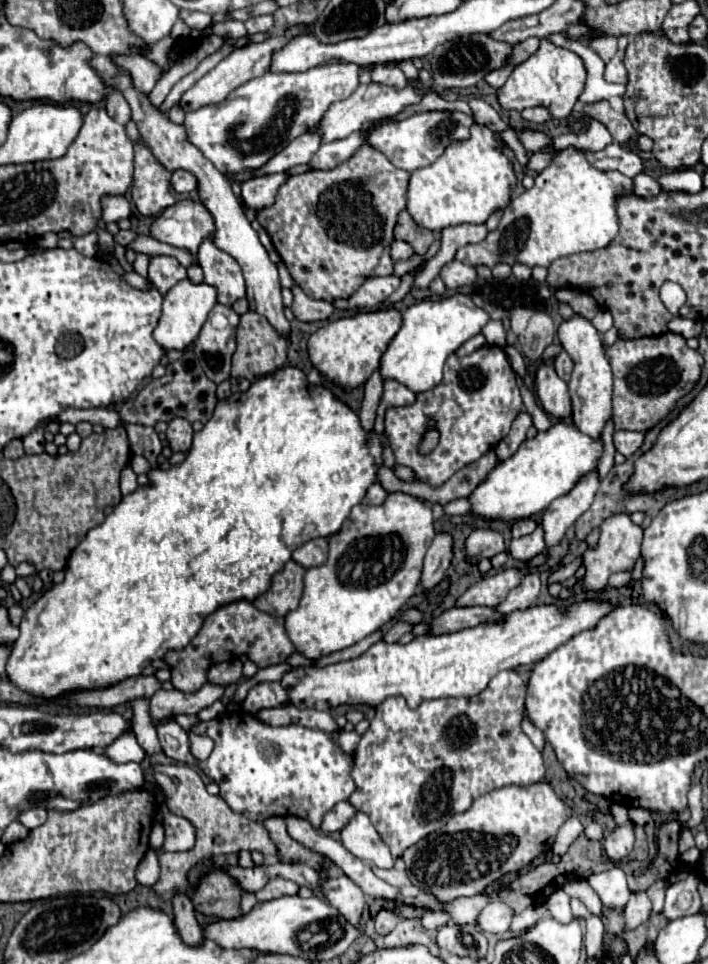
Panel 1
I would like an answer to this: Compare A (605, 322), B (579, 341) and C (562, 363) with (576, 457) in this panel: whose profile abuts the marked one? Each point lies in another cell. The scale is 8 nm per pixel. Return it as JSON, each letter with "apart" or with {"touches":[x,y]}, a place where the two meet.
{"A":"apart","B":{"touches":[584,432]},"C":"apart"}

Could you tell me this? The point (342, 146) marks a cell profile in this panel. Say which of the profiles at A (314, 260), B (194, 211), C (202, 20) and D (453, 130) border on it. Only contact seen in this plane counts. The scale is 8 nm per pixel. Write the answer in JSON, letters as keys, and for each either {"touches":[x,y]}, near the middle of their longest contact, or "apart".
{"A":{"touches":[338,164]},"B":"apart","C":"apart","D":{"touches":[363,135]}}

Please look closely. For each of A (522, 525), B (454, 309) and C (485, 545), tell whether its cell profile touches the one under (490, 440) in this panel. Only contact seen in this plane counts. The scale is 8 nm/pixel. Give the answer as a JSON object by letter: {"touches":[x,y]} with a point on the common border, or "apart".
{"A":"apart","B":{"touches":[441,376]},"C":"apart"}

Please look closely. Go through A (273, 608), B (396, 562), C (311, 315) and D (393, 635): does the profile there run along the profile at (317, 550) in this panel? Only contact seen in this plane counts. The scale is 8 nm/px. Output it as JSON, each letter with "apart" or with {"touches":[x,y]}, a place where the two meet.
{"A":{"touches":[299,563]},"B":{"touches":[326,556]},"C":"apart","D":"apart"}

